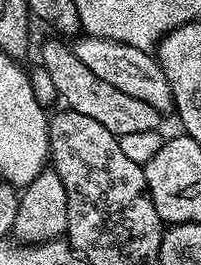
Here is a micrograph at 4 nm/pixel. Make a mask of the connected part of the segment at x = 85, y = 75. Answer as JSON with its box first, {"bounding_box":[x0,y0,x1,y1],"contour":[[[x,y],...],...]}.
{"bounding_box":[40,41,160,136],"contour":[[[54,41],[58,42],[43,44],[40,66],[48,72],[48,76],[52,76],[52,84],[56,84],[58,98],[66,101],[63,103],[69,109],[84,112],[84,116],[92,116],[92,120],[100,120],[100,124],[104,124],[104,128],[108,128],[108,132],[112,132],[115,136],[128,132],[148,132],[159,129],[160,114],[156,108],[128,96],[127,93],[120,92],[117,88],[112,88],[112,85],[105,80],[100,80],[87,65],[82,64],[74,55],[73,49],[62,43],[65,41]]]}

